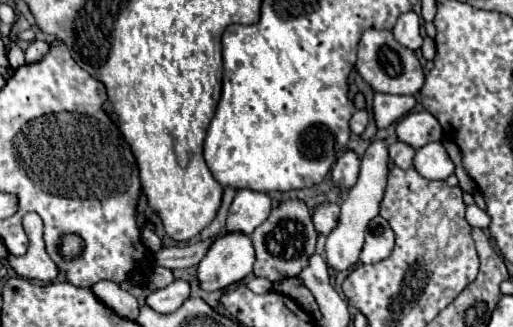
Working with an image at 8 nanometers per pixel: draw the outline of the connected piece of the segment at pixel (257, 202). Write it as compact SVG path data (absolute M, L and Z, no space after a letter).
M238 189L230 205L226 227L222 229L222 233L240 231L250 235L260 223L266 221L270 209L272 209L272 201L266 193L258 193L252 189Z

